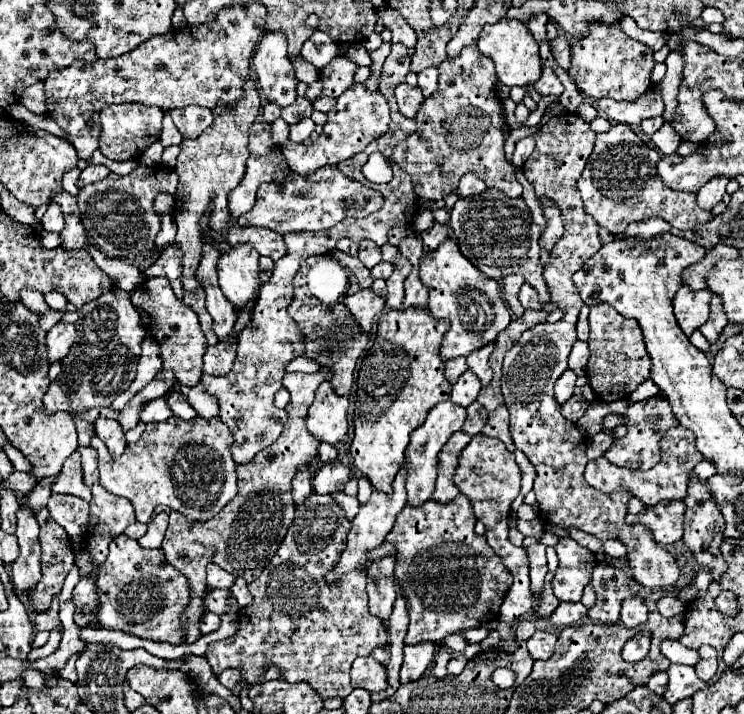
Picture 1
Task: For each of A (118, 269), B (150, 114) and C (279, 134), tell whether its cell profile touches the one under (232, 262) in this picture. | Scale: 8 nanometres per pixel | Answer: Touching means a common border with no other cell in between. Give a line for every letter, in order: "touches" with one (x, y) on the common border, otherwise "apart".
A: apart
B: apart
C: apart

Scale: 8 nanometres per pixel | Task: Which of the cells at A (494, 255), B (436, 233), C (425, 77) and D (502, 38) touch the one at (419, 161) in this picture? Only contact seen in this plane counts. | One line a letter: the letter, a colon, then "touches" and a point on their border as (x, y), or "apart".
A: touches (504, 192)
B: apart
C: touches (436, 86)
D: touches (490, 59)

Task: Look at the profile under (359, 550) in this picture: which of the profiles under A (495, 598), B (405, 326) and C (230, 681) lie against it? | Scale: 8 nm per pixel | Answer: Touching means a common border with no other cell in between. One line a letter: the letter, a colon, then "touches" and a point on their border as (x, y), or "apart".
A: touches (393, 522)
B: touches (391, 483)
C: apart

